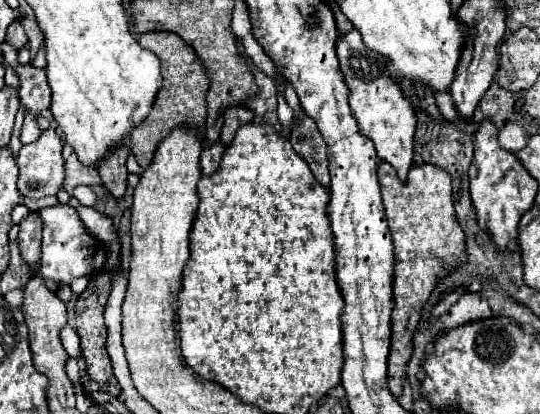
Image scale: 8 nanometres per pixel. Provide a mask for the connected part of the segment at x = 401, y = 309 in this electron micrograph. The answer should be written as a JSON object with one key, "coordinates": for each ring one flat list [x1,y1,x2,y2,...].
{"coordinates":[[386,161,378,163,378,181,386,207,388,227,394,243,394,309,392,337,388,355,388,389,394,397,402,393,400,379,406,373,406,363,412,355,412,333,420,321,420,309,430,297,436,281,466,261,464,233,456,221,452,205,450,175,430,163,412,163,408,179,402,183,394,167]]}

